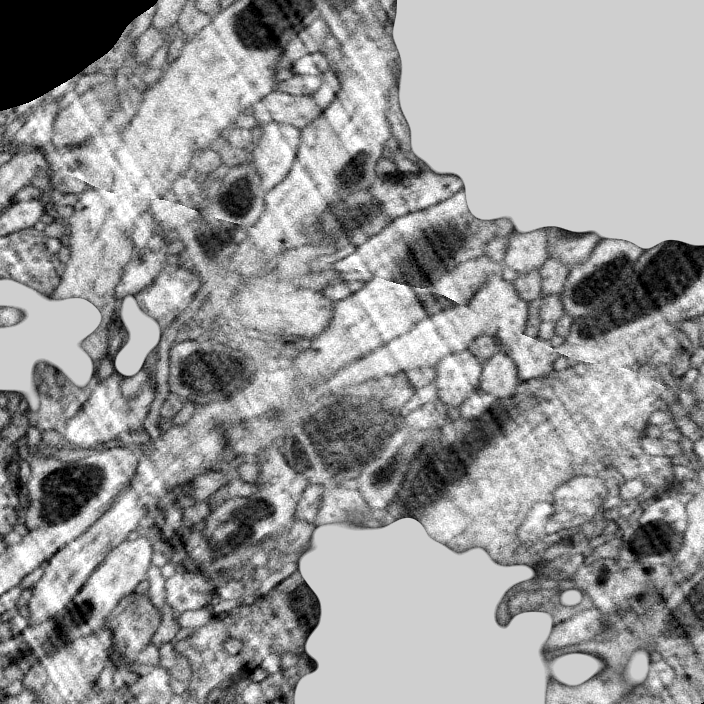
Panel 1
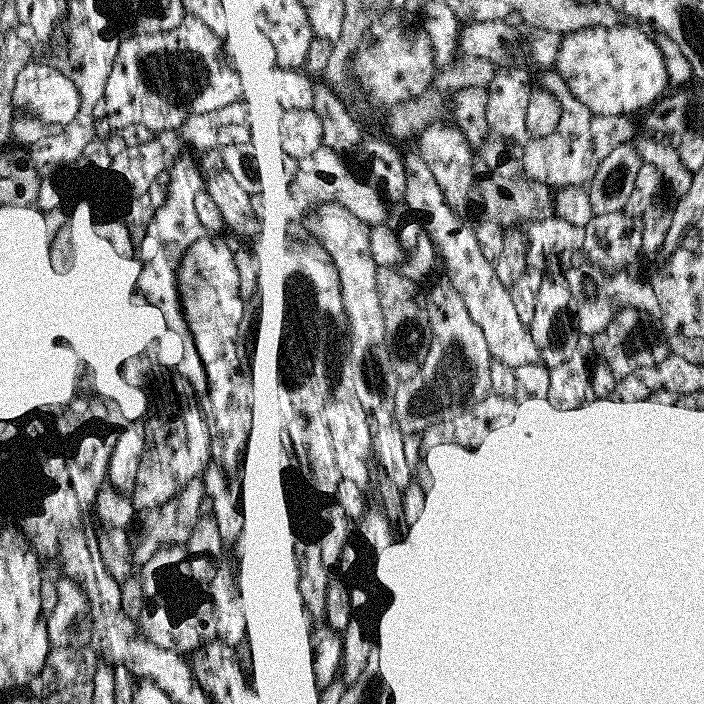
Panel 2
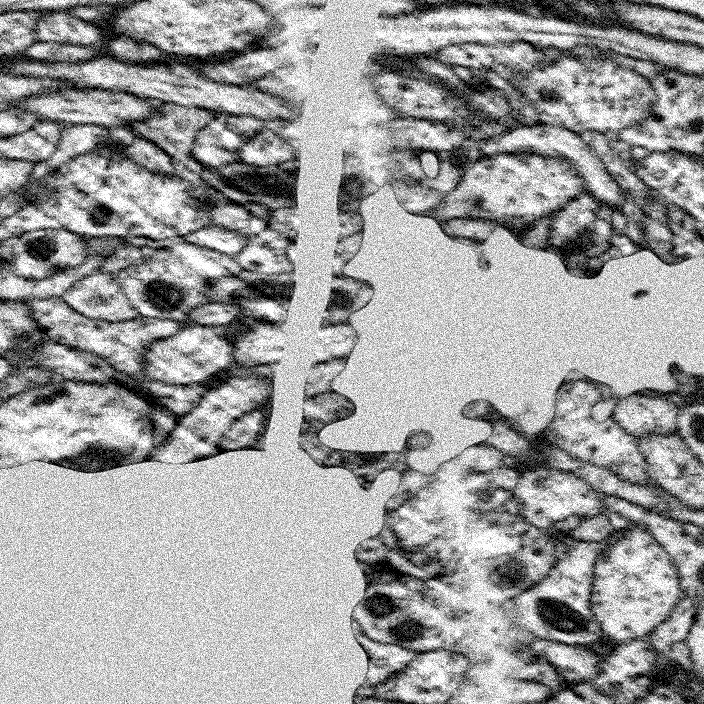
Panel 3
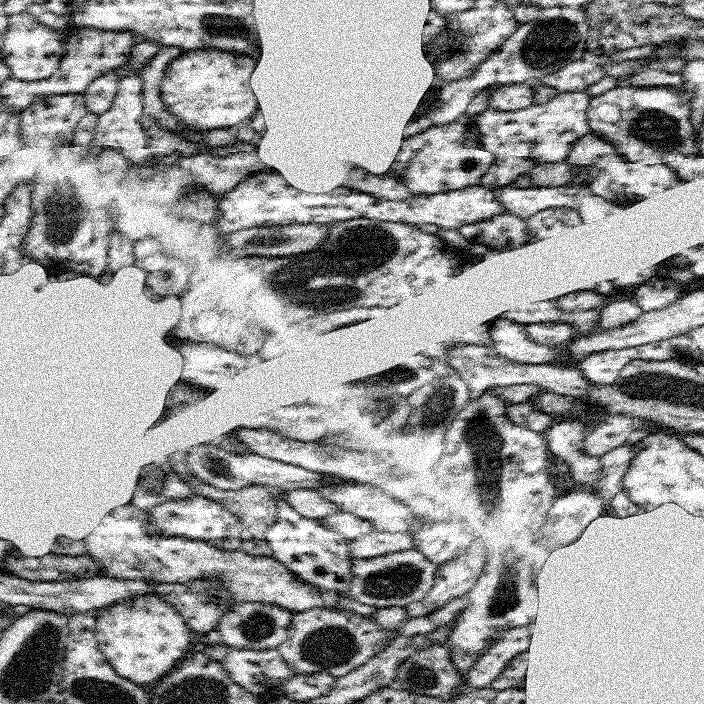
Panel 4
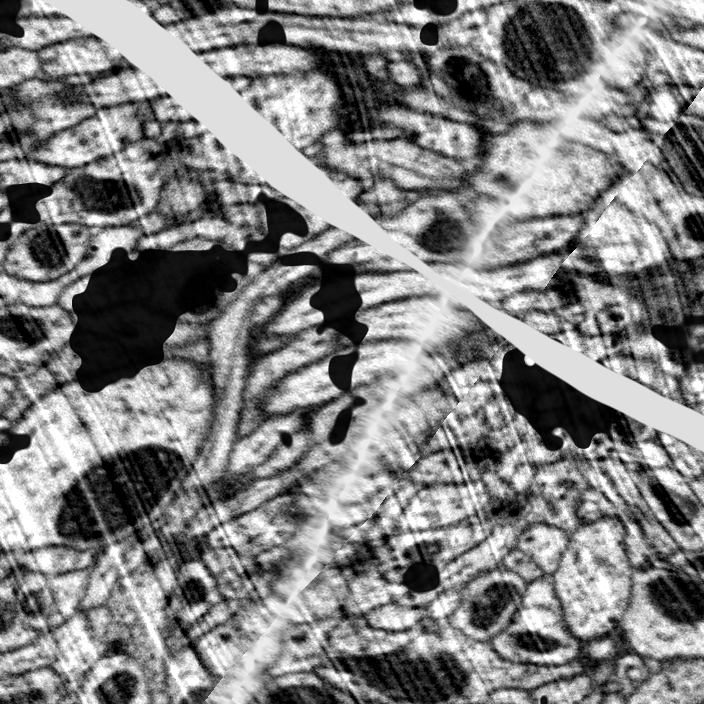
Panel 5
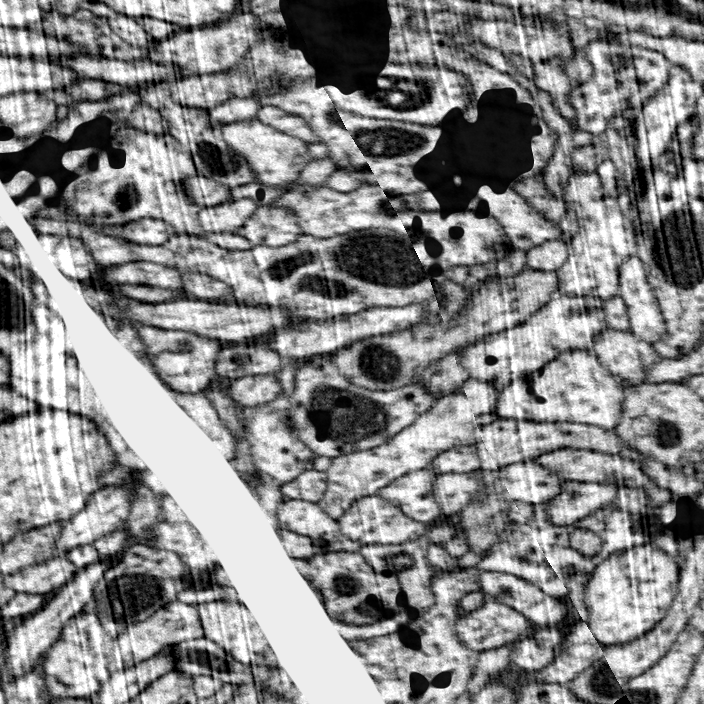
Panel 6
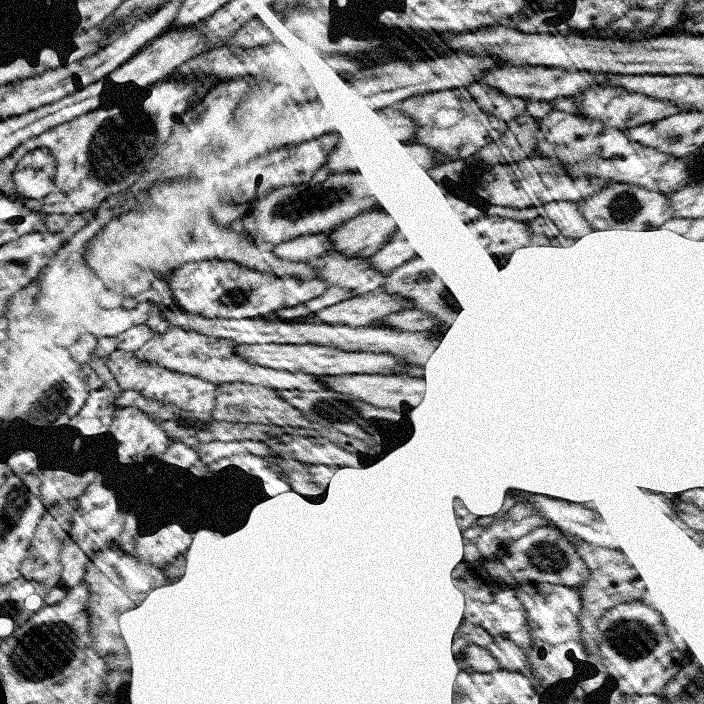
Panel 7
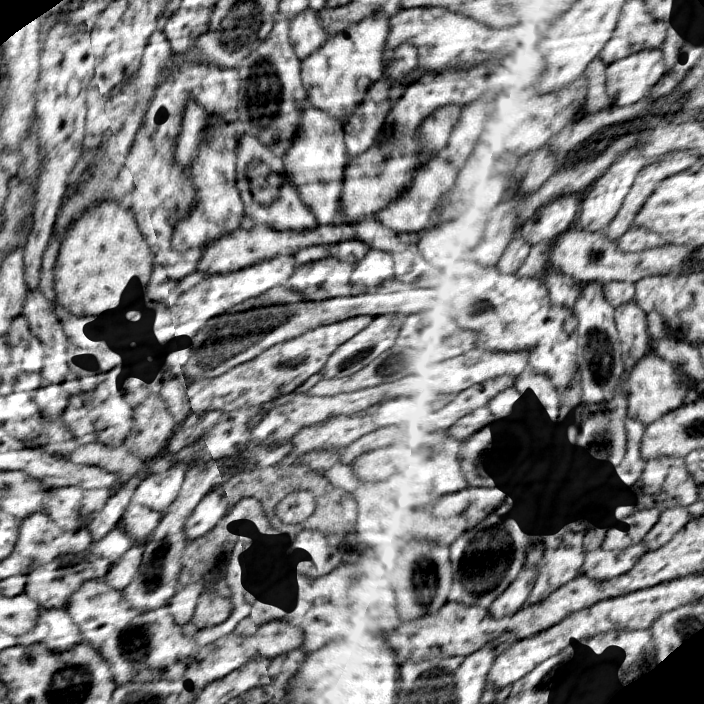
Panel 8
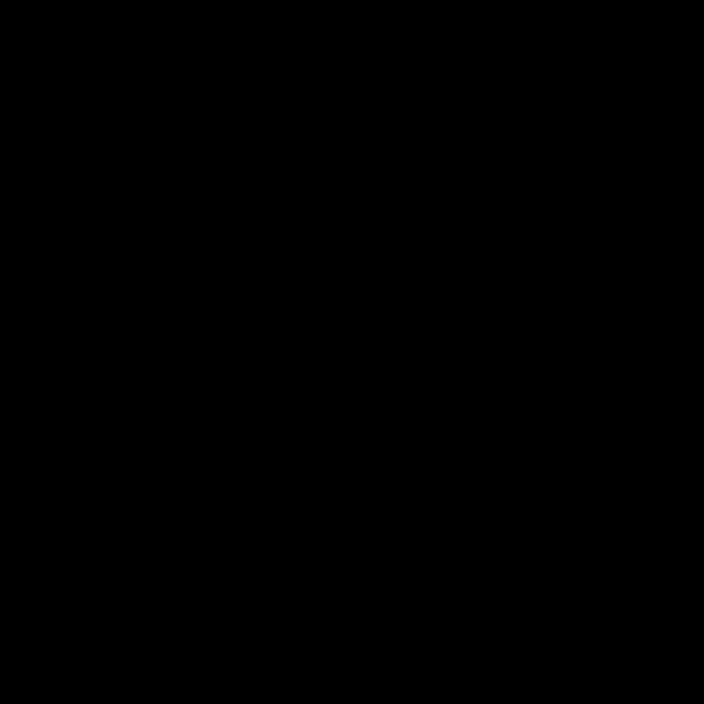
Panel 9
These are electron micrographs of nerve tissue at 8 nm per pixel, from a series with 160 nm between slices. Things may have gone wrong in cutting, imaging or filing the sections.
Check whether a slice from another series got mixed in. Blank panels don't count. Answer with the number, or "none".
1

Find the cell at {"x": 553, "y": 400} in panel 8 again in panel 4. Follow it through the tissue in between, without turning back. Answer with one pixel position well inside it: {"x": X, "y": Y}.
{"x": 456, "y": 579}

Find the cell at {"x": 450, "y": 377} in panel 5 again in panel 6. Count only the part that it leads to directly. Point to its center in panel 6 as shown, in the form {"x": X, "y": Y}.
{"x": 603, "y": 237}

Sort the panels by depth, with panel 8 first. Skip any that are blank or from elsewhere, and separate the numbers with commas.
8, 4, 2, 6, 3, 7, 5

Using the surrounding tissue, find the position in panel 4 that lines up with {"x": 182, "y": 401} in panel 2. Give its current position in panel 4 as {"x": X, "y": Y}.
{"x": 401, "y": 169}

